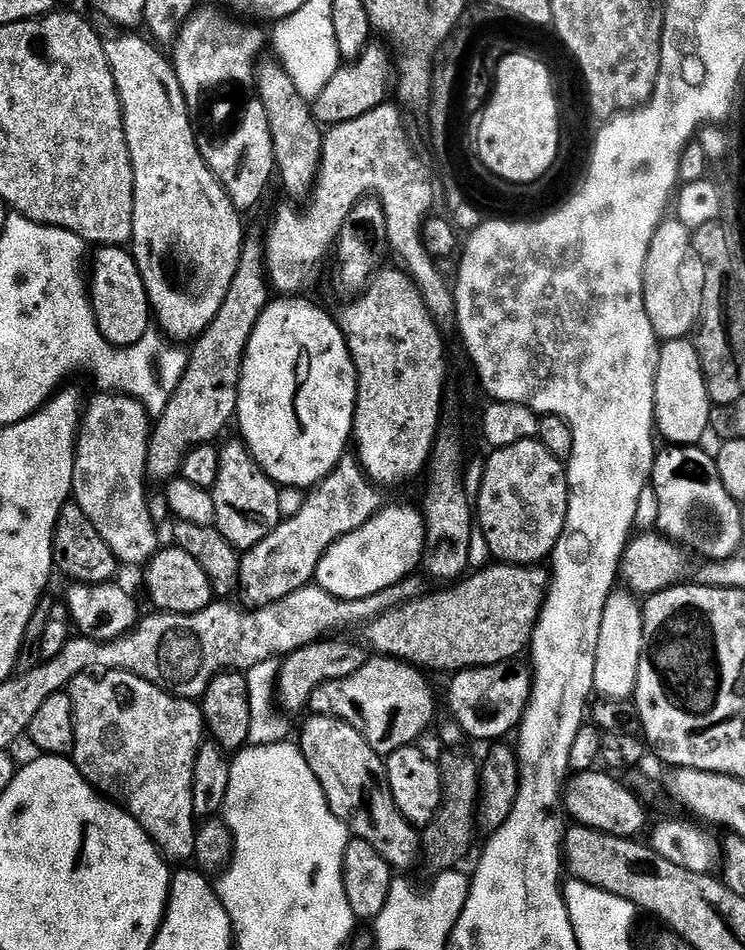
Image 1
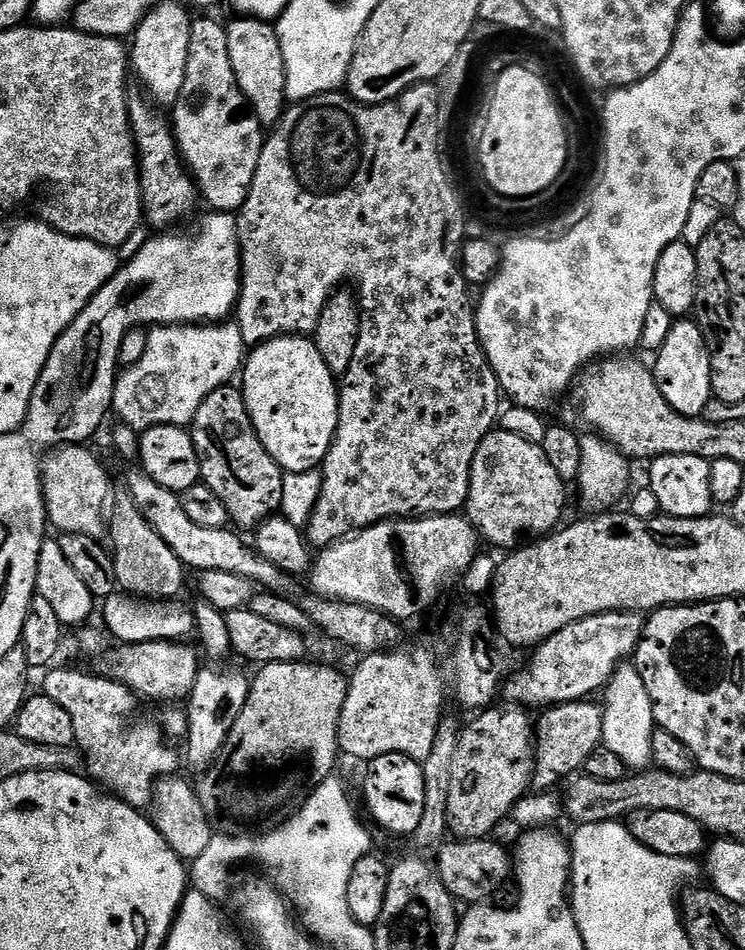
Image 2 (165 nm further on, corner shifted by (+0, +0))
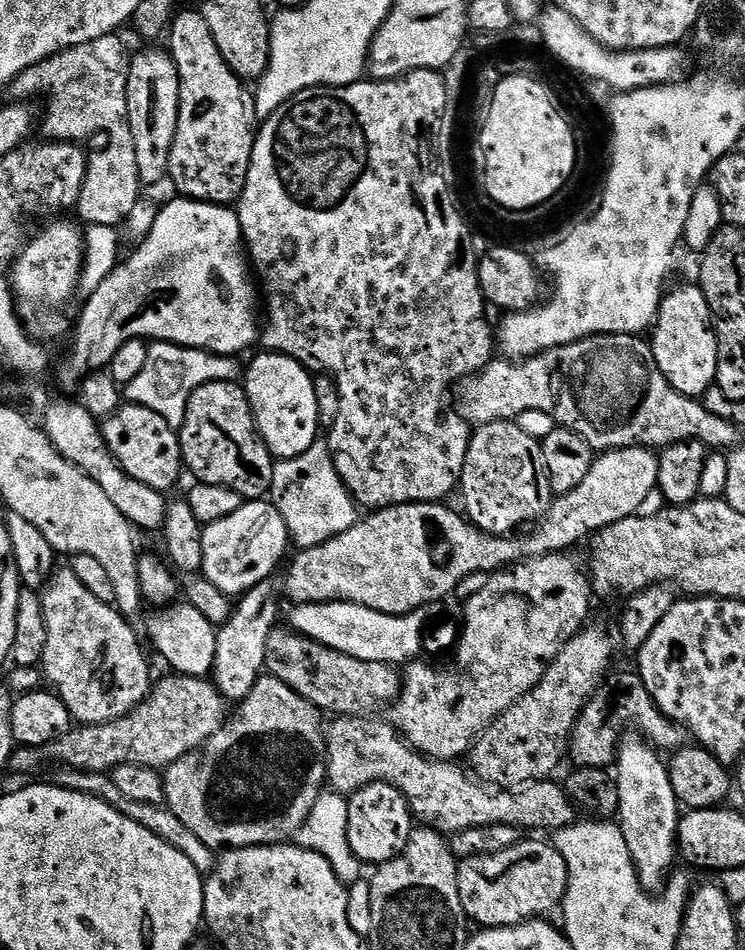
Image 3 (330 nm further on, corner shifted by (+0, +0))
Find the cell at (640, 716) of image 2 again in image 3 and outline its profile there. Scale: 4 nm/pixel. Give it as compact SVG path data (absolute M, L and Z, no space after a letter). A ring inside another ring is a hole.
M628 732L617 745L614 776L619 794L618 823L640 883L648 890L659 889L666 878L663 873L676 862L675 843L680 817L680 803L670 785L667 765L639 733Z

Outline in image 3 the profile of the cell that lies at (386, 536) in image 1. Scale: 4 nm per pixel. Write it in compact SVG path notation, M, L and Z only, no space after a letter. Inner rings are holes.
M267 499L244 502L238 510L203 530L203 579L234 598L248 592L254 585L267 581L280 564L284 551L290 548L288 527L275 504Z

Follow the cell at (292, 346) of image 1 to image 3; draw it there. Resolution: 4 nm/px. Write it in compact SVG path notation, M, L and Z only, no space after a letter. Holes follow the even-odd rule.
M263 354L252 360L248 368L248 377L242 380L242 387L248 393L248 401L252 407L252 417L256 420L256 428L260 432L273 457L280 460L289 460L300 456L318 439L320 428L318 418L318 401L315 397L313 373L309 372L295 356L282 356L279 354Z

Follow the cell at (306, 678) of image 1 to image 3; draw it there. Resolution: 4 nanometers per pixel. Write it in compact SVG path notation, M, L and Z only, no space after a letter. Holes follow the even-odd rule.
M261 674L254 682L250 694L239 701L236 713L225 719L224 725L204 744L187 752L178 762L163 769L164 801L166 807L178 816L179 821L192 830L213 850L230 848L253 848L263 844L282 844L291 841L308 820L314 802L326 784L328 774L328 742L326 739L326 720L320 709L310 703L302 694L282 682L276 676ZM276 736L286 747L296 744L300 756L291 756L280 752L277 756L268 756L260 760L259 748L268 752ZM266 779L272 784L263 784Z

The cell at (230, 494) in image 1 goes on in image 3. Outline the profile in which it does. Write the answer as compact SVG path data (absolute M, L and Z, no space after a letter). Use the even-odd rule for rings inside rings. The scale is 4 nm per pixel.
M212 380L209 384L198 386L186 406L184 424L178 429L180 449L184 455L184 466L201 484L222 487L241 497L244 502L265 499L271 493L276 464L268 445L265 444L252 417L252 407L248 393L239 383L231 380Z

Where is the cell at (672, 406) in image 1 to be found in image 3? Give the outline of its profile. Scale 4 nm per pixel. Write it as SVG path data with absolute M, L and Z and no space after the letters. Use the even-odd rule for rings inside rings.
M699 283L684 284L660 302L654 321L656 333L650 336L652 359L666 382L683 396L703 397L706 389L713 387L718 370L718 342L716 329L710 319L708 303Z

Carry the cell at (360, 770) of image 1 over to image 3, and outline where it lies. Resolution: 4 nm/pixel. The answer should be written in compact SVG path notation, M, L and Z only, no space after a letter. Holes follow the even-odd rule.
M528 838L521 839L519 844L510 846L501 852L494 854L486 854L485 856L471 856L465 860L460 860L456 865L456 878L458 880L458 890L460 891L460 901L464 907L464 915L469 921L477 920L480 926L484 928L509 928L511 924L521 924L526 920L543 917L544 912L548 912L552 907L559 905L563 901L566 893L569 891L570 885L568 883L568 867L564 861L564 855L551 843L543 844L540 840L528 840Z

